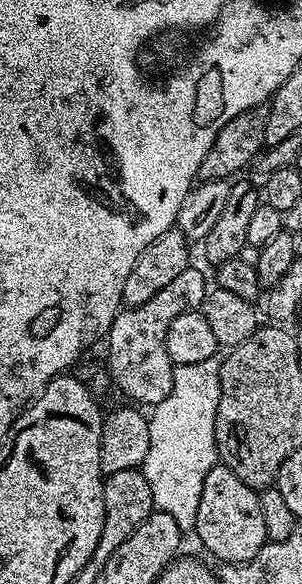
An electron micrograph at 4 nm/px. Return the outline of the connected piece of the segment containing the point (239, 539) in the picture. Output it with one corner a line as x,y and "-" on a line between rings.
218,464
203,480
203,496
199,496
199,516
195,535
218,558
221,564
249,562
267,541
267,524
263,524
263,508
259,508
258,491
253,490
231,468

